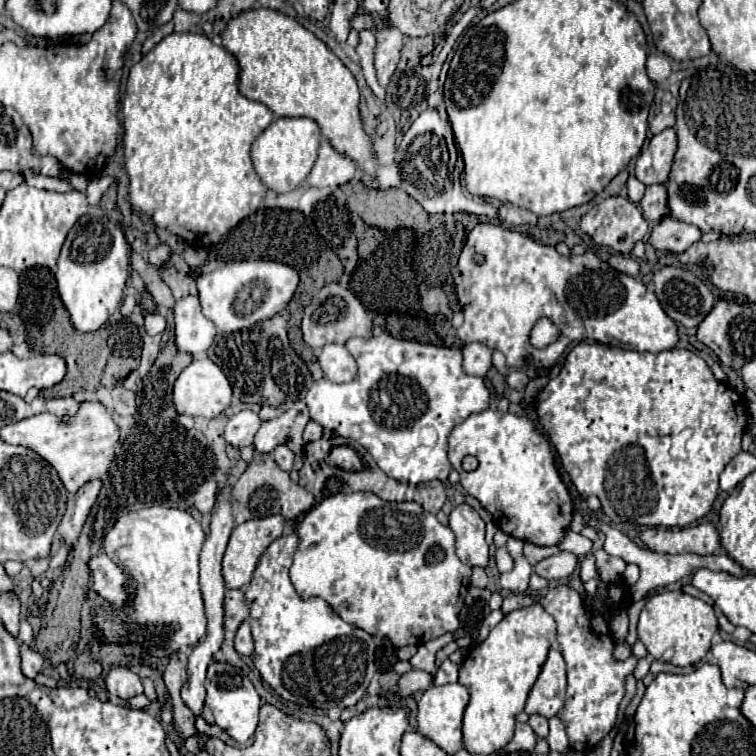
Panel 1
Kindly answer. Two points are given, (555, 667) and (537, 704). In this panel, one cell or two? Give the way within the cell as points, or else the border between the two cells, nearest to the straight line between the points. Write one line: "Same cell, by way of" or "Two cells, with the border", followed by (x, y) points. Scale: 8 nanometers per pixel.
Same cell, by way of (536, 694)

